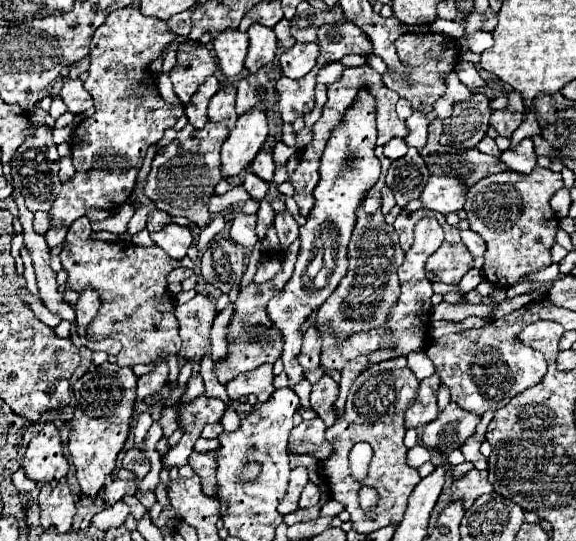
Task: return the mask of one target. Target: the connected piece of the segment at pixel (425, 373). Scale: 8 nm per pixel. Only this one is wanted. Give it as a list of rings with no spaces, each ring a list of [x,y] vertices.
[[[410,352],[406,358],[408,358],[408,368],[416,374],[418,380],[424,380],[434,374],[434,364],[432,360],[428,360],[426,352]]]

